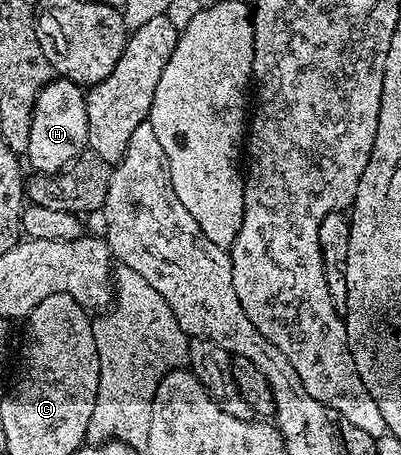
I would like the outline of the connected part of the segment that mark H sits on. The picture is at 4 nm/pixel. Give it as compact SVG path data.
M52 79L39 96L35 106L35 114L31 117L31 129L27 139L25 160L35 167L39 174L54 174L70 166L76 158L83 155L87 148L89 134L89 118L85 114L85 106L89 102L84 89L72 80Z

